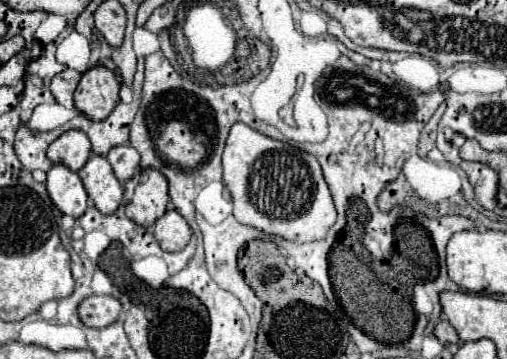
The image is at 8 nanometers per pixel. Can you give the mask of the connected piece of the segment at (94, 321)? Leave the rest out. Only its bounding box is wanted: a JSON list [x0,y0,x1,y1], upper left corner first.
[78,295,122,327]

